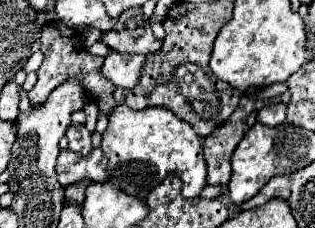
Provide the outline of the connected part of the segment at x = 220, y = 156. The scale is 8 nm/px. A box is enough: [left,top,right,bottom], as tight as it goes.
[204,92,254,186]

